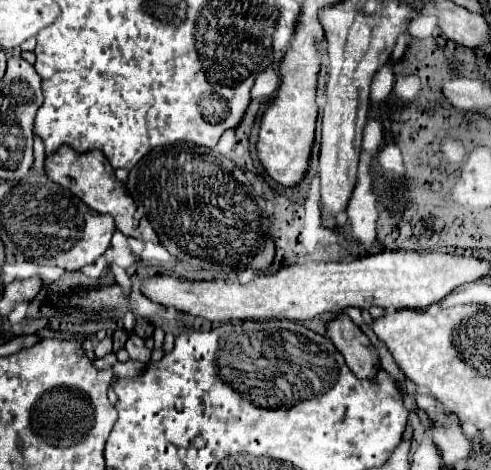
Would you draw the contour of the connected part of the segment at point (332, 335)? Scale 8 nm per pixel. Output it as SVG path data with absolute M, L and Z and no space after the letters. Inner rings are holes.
M340 314L334 320L326 322L326 336L342 352L348 368L358 378L374 378L376 368L380 366L378 352L348 314Z

